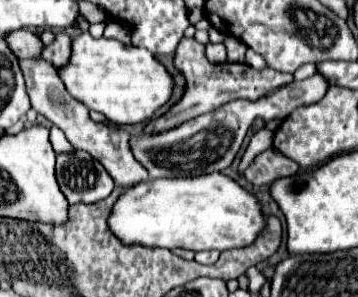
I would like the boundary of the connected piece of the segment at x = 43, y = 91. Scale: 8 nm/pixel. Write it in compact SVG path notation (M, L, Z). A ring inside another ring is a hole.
M27 58L19 60L19 68L25 78L25 88L27 96L31 100L31 106L37 110L37 114L45 116L51 124L61 128L67 136L67 140L73 144L75 150L85 150L89 152L95 160L103 164L103 168L109 172L109 176L115 180L115 184L129 188L129 184L137 184L139 180L147 180L147 170L135 160L131 152L131 136L123 128L107 126L107 124L97 124L89 118L89 110L79 104L75 98L69 96L69 92L63 88L63 82L55 76L53 64L47 62L45 58Z

